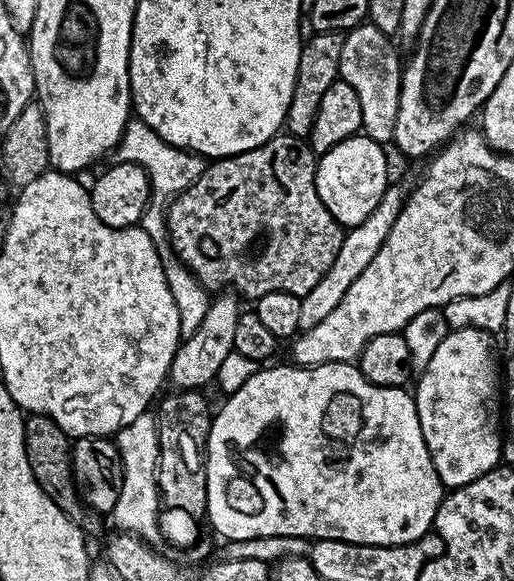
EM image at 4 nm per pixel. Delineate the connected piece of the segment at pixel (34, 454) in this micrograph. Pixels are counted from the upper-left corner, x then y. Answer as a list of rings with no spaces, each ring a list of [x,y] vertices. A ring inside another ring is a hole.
[[[28,414],[23,420],[23,440],[25,453],[29,457],[29,469],[33,469],[33,477],[41,489],[66,513],[74,523],[78,523],[88,536],[99,531],[100,516],[88,509],[79,497],[79,488],[75,485],[75,478],[71,472],[72,440],[66,431],[57,425],[48,415]]]

